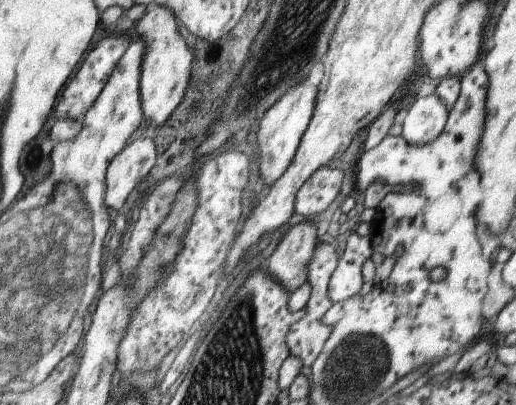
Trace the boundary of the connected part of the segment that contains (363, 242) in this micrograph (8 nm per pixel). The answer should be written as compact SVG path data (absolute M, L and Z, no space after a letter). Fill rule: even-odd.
M352 232L330 283L329 295L335 303L348 300L362 290L365 282L363 268L374 252L370 234L360 236Z

